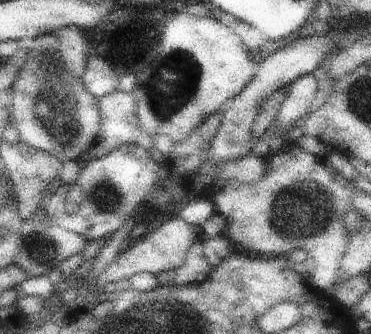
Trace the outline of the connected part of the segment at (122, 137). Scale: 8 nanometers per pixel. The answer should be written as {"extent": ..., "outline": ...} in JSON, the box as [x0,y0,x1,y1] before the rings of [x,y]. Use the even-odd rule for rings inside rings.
{"extent":[79,90,155,166],"outline":[[[113,90],[111,94],[105,94],[99,98],[99,108],[101,108],[101,128],[95,136],[95,142],[91,144],[91,148],[79,158],[81,164],[85,166],[89,160],[95,160],[95,158],[101,158],[101,156],[107,156],[109,152],[117,150],[119,146],[123,144],[137,144],[145,150],[151,152],[151,148],[155,148],[155,140],[149,138],[149,134],[141,132],[141,124],[139,124],[139,118],[137,118],[137,98],[135,94],[127,94],[127,92],[121,92],[121,90]]]}

